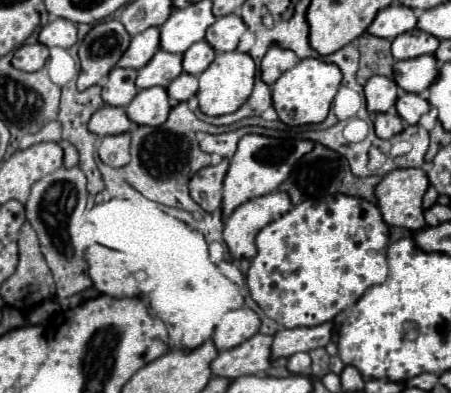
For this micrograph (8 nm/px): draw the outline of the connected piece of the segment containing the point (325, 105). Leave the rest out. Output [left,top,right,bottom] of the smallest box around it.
[273,59,341,125]

